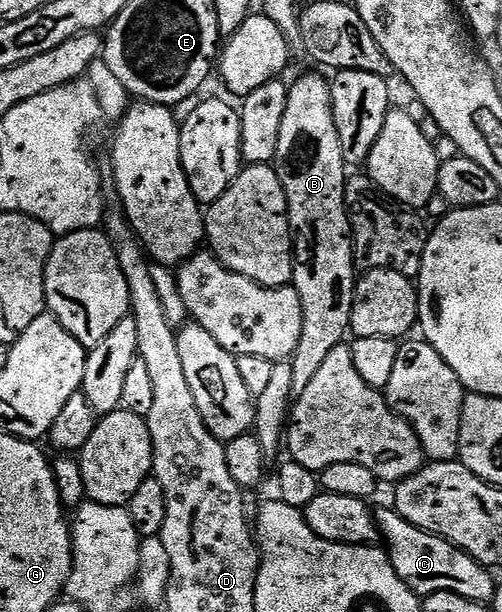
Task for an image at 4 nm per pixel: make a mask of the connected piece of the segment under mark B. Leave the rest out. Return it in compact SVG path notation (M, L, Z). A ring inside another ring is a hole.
M306 73L295 85L289 86L276 158L294 246L292 287L300 295L302 308L300 343L289 360L295 398L304 395L308 383L312 383L330 352L347 340L356 284L354 234L350 231L350 216L346 214L348 166L340 151L330 81L318 73Z

